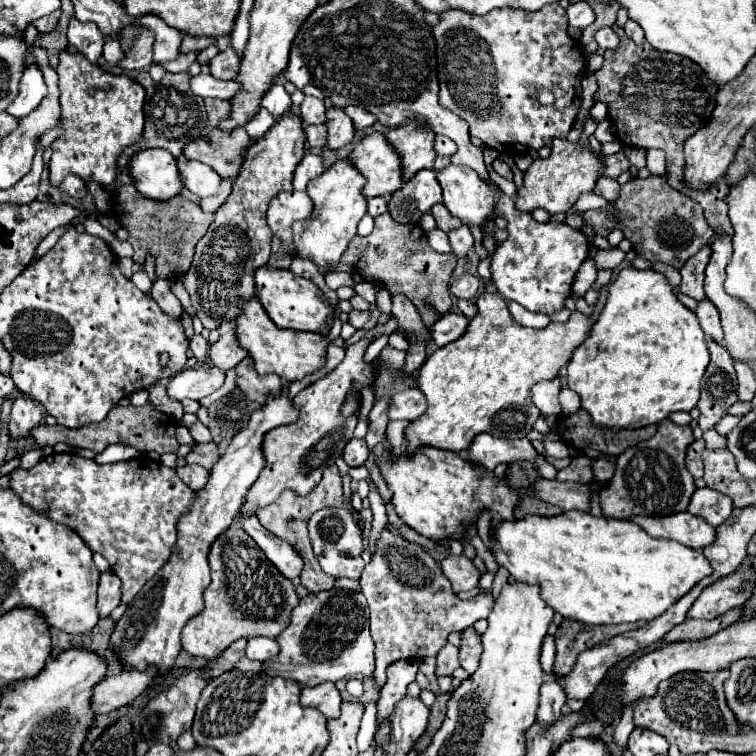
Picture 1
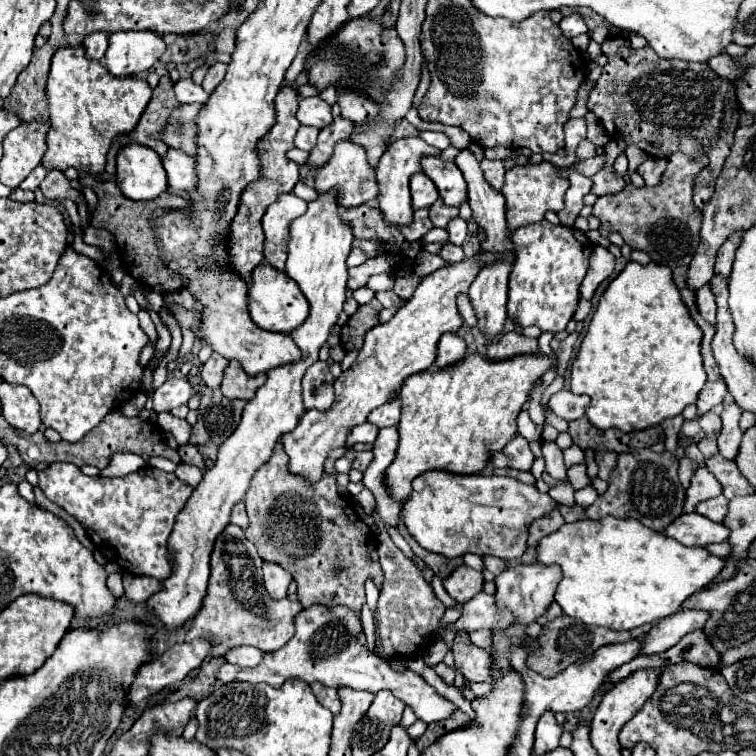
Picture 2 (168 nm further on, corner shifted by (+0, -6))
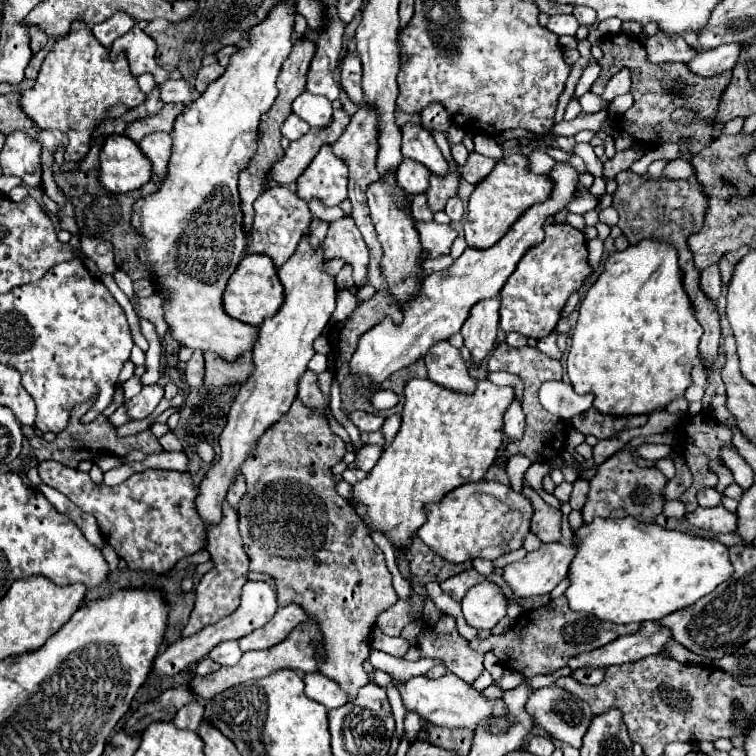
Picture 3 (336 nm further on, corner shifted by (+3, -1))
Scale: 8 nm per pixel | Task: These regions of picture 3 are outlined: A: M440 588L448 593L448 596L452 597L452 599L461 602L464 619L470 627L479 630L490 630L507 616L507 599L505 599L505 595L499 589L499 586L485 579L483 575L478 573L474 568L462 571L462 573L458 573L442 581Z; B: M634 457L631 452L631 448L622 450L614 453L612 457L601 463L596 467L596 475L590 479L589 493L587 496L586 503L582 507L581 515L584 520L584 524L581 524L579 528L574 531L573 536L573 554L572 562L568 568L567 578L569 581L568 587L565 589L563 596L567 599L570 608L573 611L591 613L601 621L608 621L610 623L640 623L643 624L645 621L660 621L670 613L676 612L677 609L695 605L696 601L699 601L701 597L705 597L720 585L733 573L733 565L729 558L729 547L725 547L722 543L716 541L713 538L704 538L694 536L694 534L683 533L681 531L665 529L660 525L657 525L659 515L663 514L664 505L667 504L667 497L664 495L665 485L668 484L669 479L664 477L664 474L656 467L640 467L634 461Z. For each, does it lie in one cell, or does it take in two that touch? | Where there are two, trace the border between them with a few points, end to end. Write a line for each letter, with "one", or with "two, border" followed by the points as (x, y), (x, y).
A: two, border (485, 580), (474, 585), (463, 596), (461, 601)
B: two, border (585, 522), (590, 521), (595, 516), (621, 517), (630, 515), (642, 522), (656, 524)

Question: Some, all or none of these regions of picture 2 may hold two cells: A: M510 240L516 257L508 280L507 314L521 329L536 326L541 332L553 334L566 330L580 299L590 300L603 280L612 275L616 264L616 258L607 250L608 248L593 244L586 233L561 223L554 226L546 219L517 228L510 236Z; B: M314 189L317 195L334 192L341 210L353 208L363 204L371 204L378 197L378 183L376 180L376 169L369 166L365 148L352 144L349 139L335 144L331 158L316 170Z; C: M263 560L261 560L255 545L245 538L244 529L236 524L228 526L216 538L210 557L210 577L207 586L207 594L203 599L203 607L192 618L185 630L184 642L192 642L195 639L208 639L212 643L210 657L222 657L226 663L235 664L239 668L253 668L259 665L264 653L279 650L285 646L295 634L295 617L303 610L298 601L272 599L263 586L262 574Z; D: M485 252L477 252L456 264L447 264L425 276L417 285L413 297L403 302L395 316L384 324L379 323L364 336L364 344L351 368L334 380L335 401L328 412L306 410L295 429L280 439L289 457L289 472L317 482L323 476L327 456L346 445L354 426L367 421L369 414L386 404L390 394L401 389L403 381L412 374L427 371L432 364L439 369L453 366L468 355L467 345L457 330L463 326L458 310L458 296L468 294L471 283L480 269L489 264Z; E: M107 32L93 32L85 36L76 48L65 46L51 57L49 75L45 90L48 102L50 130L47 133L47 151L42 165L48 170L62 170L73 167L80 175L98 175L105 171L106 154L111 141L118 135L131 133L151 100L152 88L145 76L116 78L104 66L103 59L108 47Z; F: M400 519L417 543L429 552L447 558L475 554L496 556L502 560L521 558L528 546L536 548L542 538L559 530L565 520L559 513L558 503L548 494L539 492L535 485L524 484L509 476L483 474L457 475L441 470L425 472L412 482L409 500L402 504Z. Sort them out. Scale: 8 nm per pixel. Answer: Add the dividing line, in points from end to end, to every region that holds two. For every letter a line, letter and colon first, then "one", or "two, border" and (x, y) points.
A: two, border (596, 245), (591, 252), (586, 273), (579, 287), (580, 298)
B: one
C: two, border (264, 652), (254, 645), (238, 645), (231, 647), (222, 657)
D: two, border (456, 333), (445, 333), (438, 340), (435, 362)
E: two, border (82, 43), (83, 52), (89, 58), (102, 61)
F: two, border (557, 507), (547, 515), (536, 519), (528, 527), (526, 542), (528, 545)

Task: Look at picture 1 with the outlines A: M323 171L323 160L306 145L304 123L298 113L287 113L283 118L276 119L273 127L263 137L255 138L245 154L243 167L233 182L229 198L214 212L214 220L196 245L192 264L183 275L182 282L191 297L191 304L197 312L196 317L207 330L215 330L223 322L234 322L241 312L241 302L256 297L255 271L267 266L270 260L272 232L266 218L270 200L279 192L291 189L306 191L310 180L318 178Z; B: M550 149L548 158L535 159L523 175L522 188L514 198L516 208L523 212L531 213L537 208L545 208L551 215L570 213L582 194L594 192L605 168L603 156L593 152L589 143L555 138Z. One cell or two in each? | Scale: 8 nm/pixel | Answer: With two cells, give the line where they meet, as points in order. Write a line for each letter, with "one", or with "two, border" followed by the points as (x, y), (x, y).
A: two, border (306, 145), (303, 155), (292, 174), (291, 185), (293, 188)
B: one

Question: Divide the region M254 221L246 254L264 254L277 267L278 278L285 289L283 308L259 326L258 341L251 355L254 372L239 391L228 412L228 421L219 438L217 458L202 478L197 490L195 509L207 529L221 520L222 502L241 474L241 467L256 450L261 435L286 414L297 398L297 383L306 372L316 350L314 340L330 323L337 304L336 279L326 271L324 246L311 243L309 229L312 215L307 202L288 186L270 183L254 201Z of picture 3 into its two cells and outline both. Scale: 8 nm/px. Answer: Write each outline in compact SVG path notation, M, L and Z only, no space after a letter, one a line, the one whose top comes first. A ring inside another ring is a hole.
M270 183L264 193L254 201L253 209L254 221L246 244L246 254L264 254L279 268L294 254L300 238L313 221L307 202L288 186Z
M307 228L294 254L277 268L278 278L285 289L283 308L259 326L258 341L251 352L254 372L246 383L239 386L219 438L217 458L197 488L195 509L207 529L221 520L222 502L238 474L241 474L242 464L256 450L261 435L276 424L296 400L300 375L306 372L309 361L316 353L314 340L330 323L336 309L339 290L336 279L326 271L324 246L313 246L311 238L312 232Z

